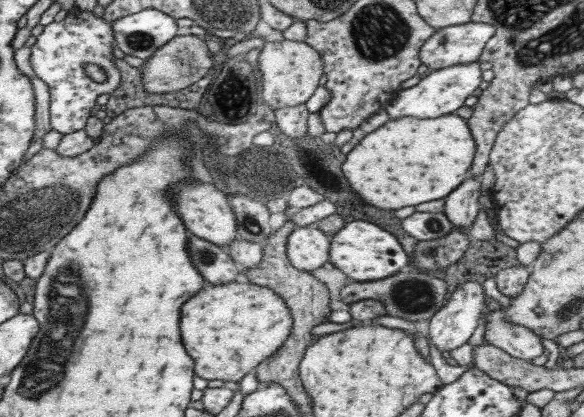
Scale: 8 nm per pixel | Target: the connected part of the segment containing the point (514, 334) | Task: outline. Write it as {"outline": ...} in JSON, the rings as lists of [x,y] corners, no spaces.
{"outline":[[[501,309],[490,311],[485,317],[483,339],[511,357],[530,359],[542,354],[541,340],[527,328],[507,321]]]}

